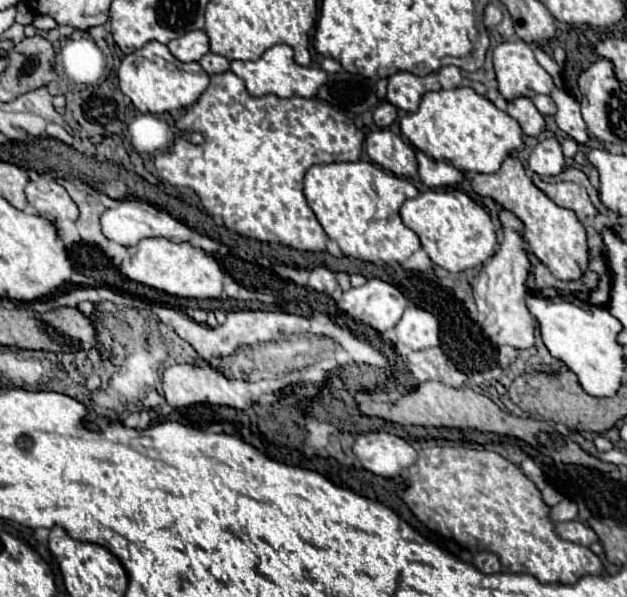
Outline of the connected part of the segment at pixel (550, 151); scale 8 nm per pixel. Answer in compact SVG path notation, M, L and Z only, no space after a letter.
M546 138L536 144L528 158L528 166L532 172L540 176L556 176L564 168L564 154L560 142L556 138Z

